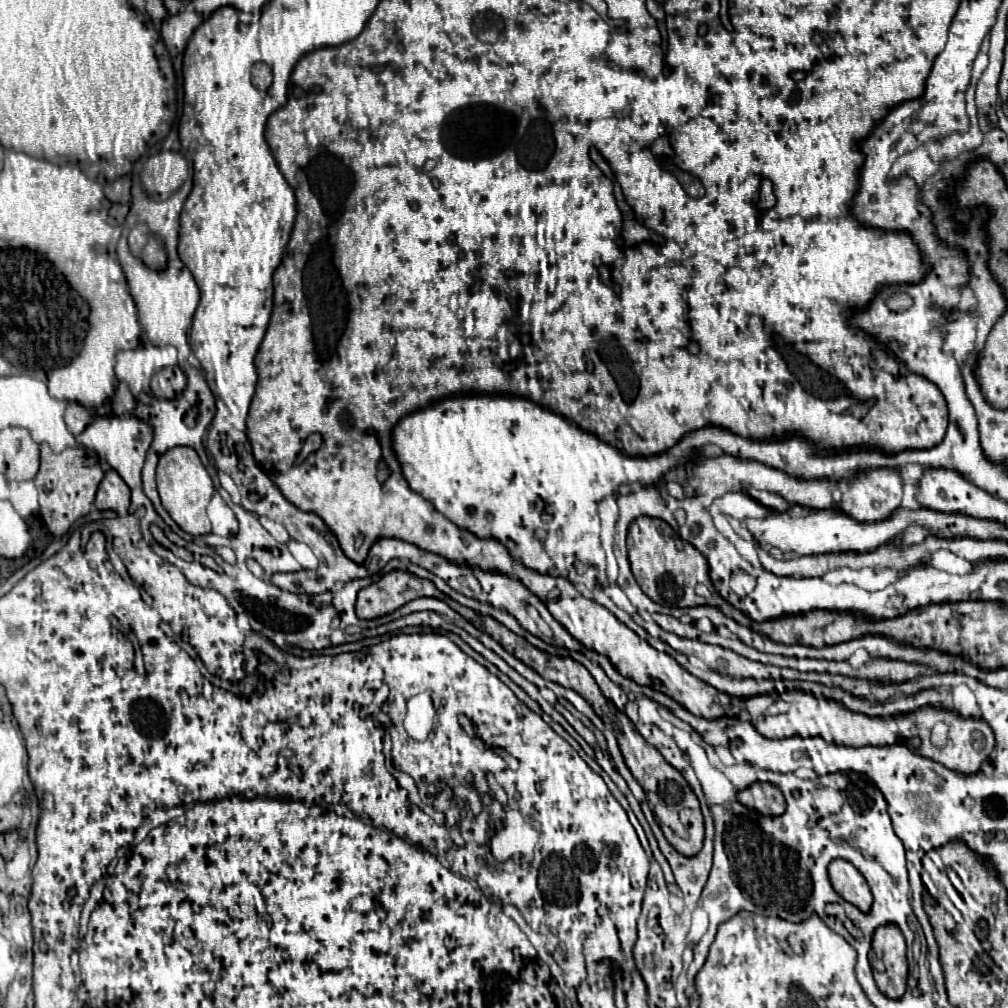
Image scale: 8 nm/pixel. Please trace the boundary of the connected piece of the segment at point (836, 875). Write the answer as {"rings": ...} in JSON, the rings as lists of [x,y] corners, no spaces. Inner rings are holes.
{"rings":[[[835,858],[829,864],[829,878],[833,888],[851,904],[855,904],[859,910],[869,912],[873,896],[871,890],[867,886],[867,880],[863,878],[863,874],[847,860]]]}

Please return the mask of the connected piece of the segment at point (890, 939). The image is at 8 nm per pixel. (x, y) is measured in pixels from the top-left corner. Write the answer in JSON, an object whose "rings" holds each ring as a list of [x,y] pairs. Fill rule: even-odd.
{"rings":[[[895,924],[879,926],[873,932],[869,962],[875,982],[889,998],[901,998],[907,986],[905,938]]]}

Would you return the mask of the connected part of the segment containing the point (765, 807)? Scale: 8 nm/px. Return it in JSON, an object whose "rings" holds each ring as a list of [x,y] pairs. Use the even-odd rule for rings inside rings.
{"rings":[[[753,782],[753,786],[737,792],[737,800],[765,816],[779,816],[785,812],[785,798],[771,782]]]}

